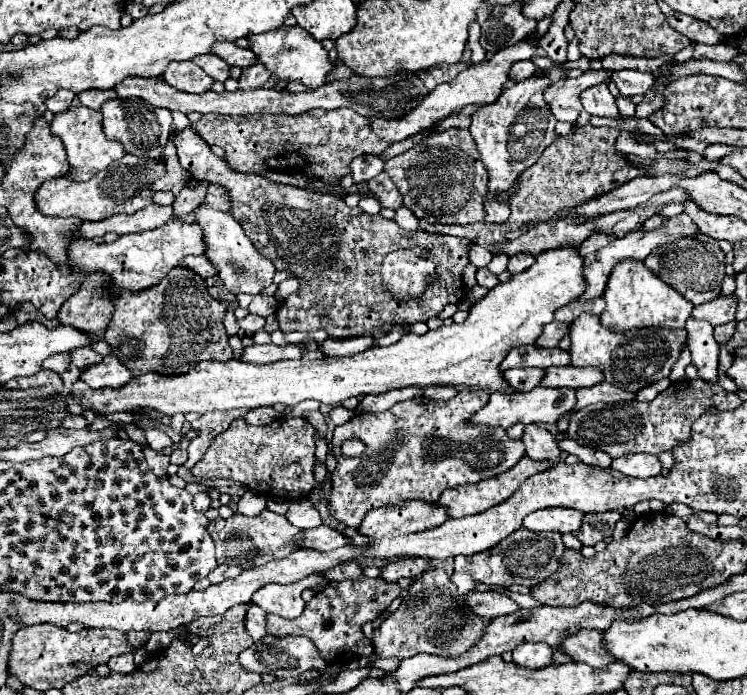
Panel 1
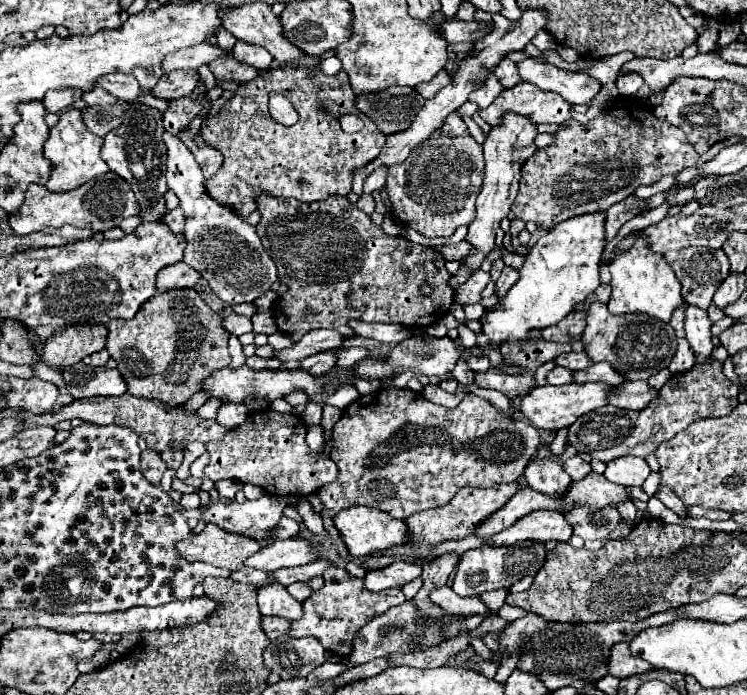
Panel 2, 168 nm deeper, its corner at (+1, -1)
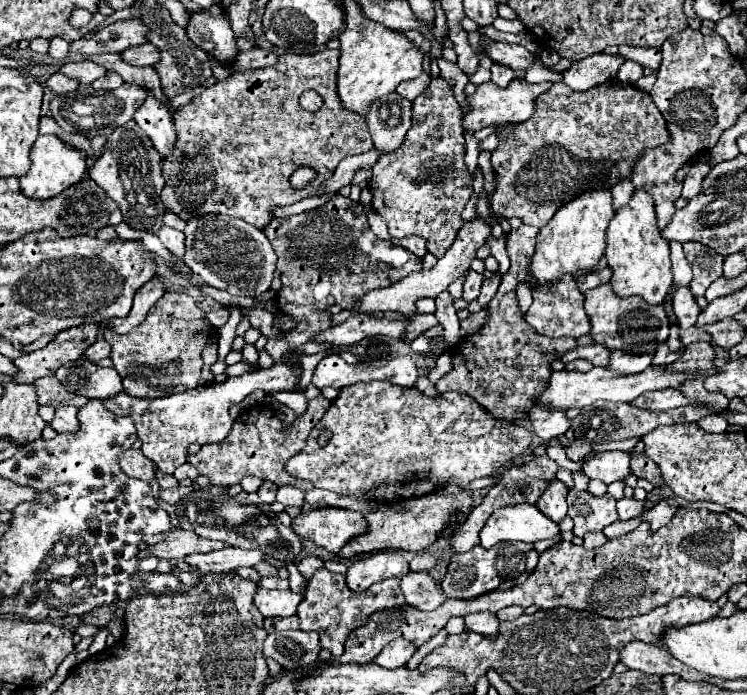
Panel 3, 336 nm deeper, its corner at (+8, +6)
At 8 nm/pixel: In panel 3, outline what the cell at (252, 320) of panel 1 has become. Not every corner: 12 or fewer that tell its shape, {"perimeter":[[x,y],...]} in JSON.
{"perimeter":[[228,310],[208,312],[206,318],[214,328],[224,326]]}

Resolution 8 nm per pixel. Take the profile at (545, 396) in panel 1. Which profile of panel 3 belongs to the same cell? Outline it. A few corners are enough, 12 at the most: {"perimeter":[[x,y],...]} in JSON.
{"perimeter":[[652,366],[628,376],[592,368],[552,372],[534,404],[586,408],[678,388],[692,374]]}

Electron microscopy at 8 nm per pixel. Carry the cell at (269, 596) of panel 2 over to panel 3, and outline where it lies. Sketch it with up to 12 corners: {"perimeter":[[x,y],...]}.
{"perimeter":[[258,588],[262,616],[294,616],[302,596],[292,590]]}

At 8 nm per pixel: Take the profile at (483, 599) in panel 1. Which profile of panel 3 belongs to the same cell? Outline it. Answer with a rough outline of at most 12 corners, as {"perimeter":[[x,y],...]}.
{"perimeter":[[428,572],[406,574],[400,588],[418,610],[446,602],[438,580]]}

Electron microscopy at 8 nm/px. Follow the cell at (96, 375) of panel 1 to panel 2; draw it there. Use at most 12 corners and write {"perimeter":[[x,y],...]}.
{"perimeter":[[77,363],[63,371],[75,399],[127,393],[121,373]]}

